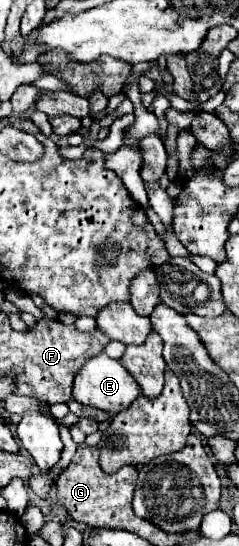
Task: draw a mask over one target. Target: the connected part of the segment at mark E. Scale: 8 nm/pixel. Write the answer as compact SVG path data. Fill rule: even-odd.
M98 354L98 356L90 358L84 364L84 368L78 372L78 376L74 380L74 392L72 392L72 396L80 404L94 406L94 408L106 410L110 414L118 414L124 408L128 408L140 396L140 386L136 384L136 380L132 380L132 376L128 374L128 370L118 360L112 360L106 354Z

